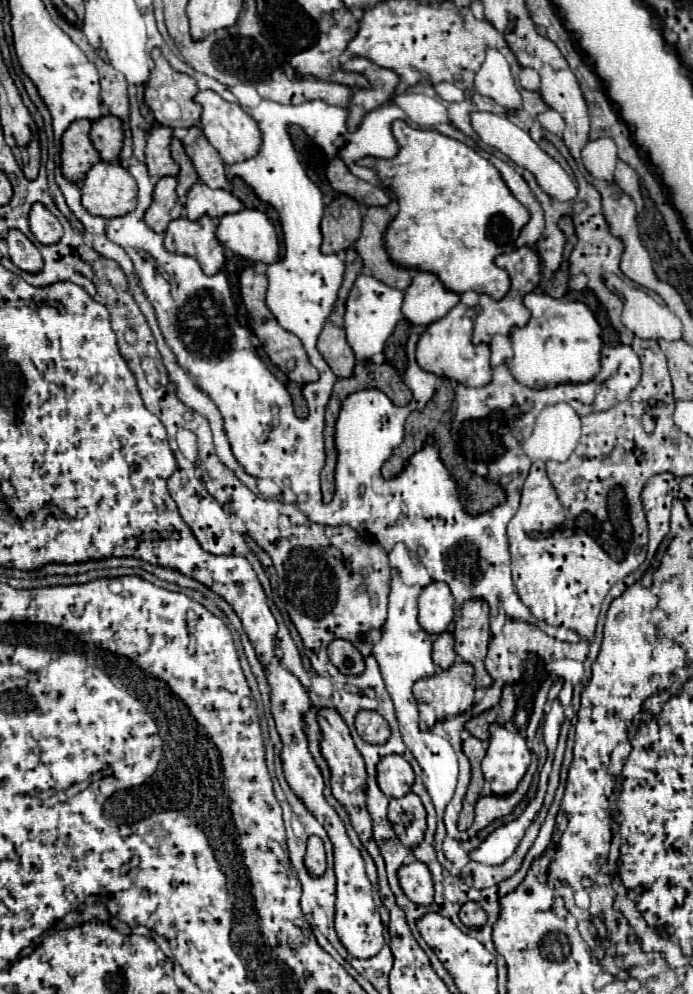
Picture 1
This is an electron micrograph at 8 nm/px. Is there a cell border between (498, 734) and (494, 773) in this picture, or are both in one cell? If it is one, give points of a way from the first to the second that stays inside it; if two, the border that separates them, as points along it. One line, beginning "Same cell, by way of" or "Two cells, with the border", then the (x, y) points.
Same cell, by way of (493, 754)

